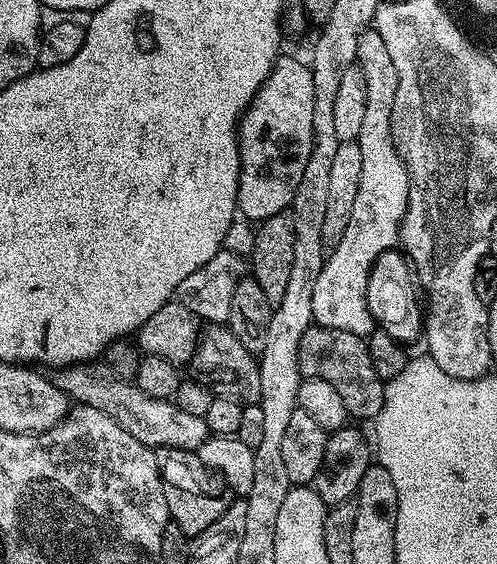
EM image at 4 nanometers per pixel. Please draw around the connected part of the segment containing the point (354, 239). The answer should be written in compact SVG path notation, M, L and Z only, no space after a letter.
M368 27L360 35L356 62L365 79L365 119L358 139L361 184L357 187L349 223L338 243L330 246L321 275L317 275L317 283L313 283L313 321L321 327L333 327L366 338L377 328L366 303L369 275L377 257L400 244L399 228L409 203L411 184L405 163L393 143L391 130L393 95L397 95L397 67L393 67L385 39L381 39L374 27Z

